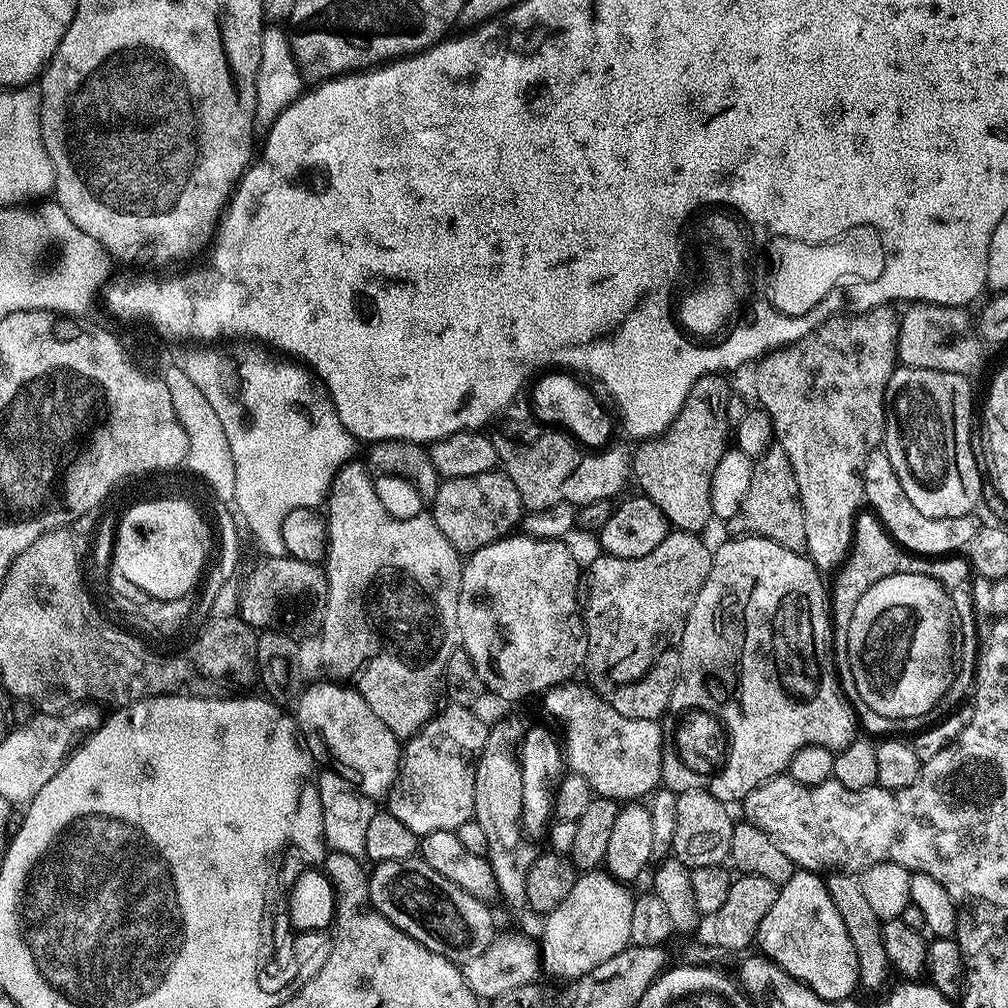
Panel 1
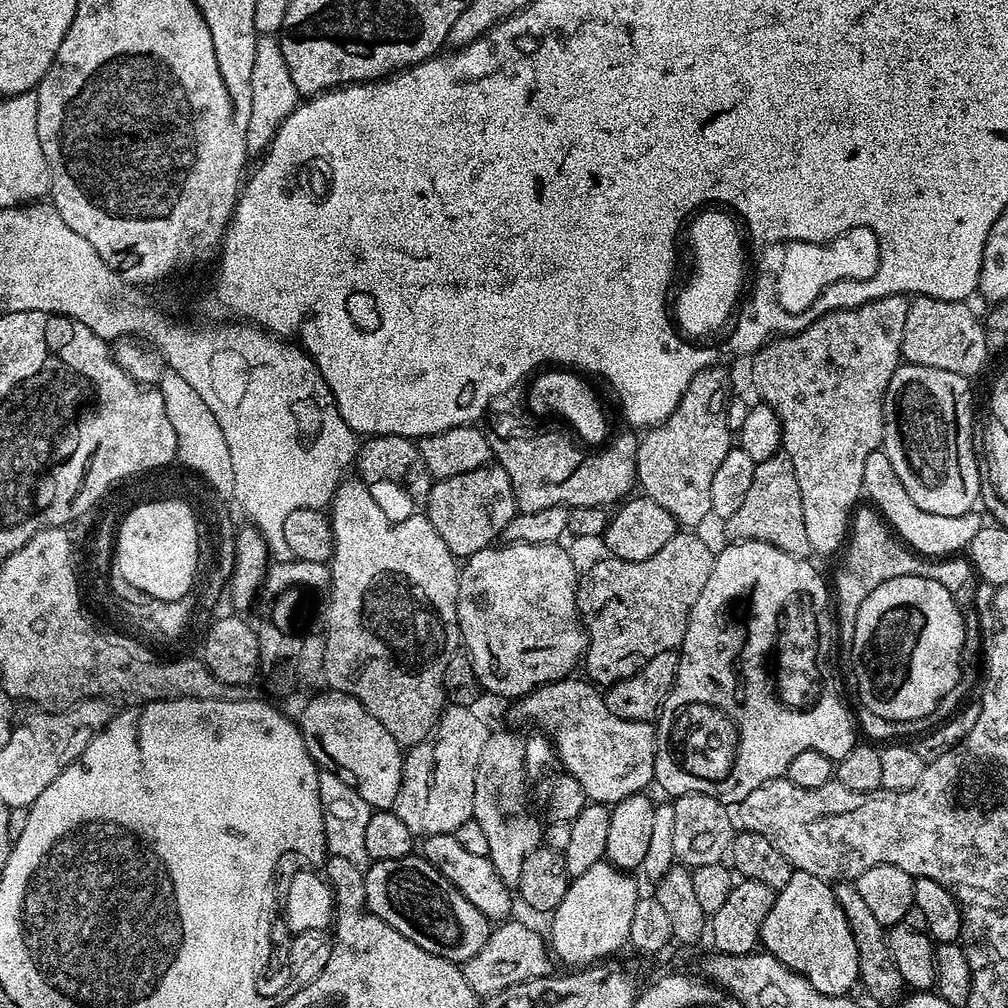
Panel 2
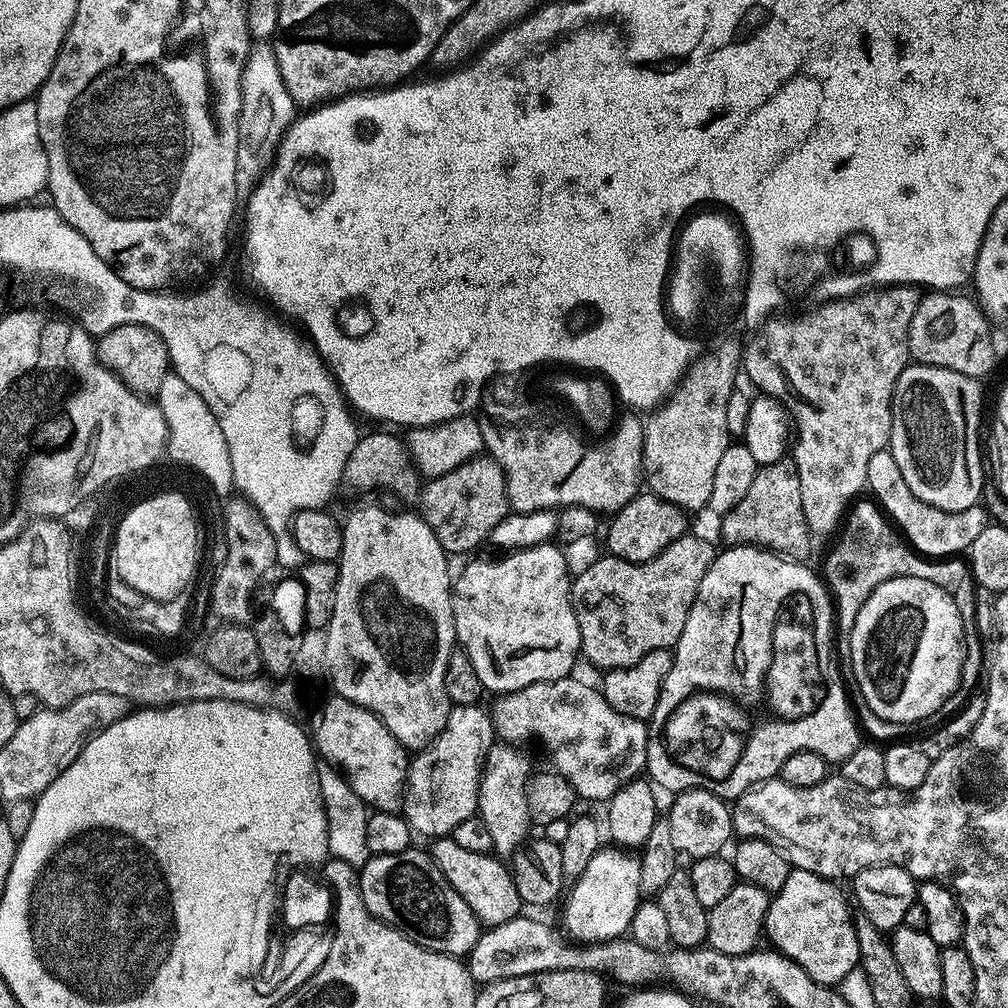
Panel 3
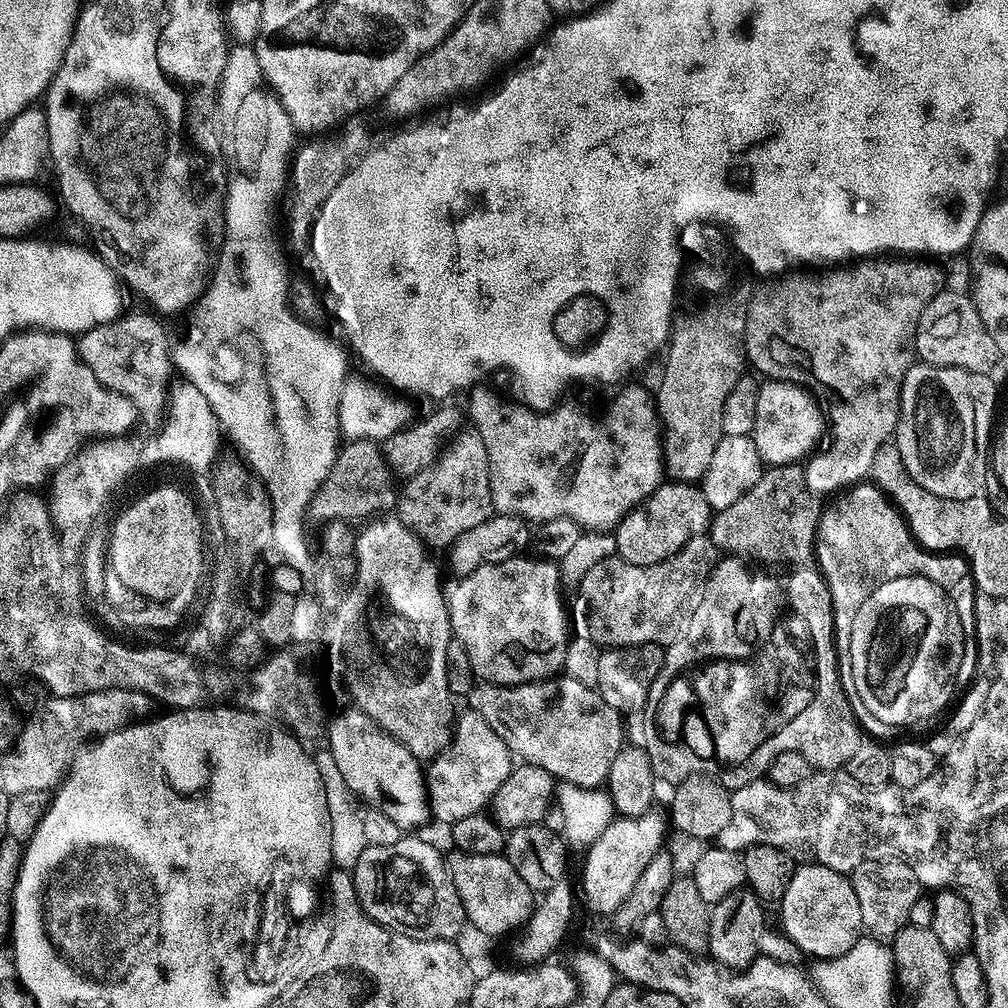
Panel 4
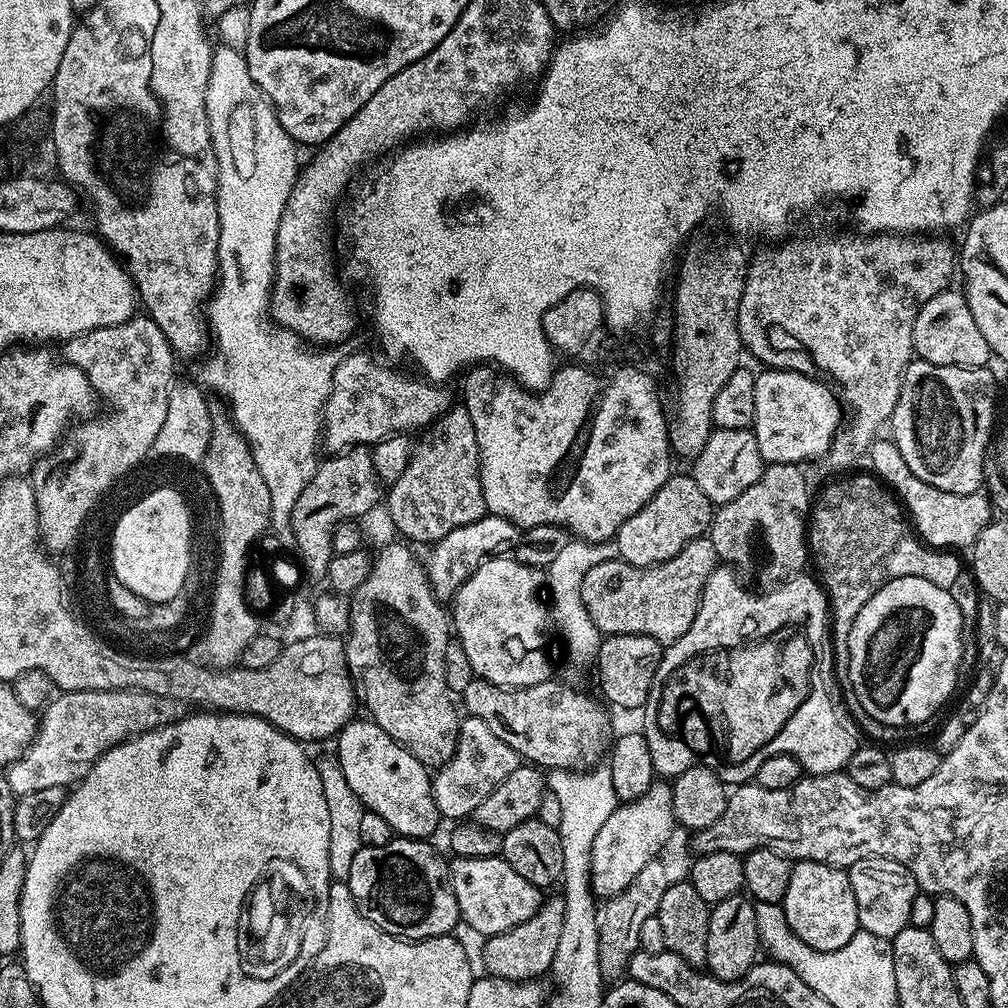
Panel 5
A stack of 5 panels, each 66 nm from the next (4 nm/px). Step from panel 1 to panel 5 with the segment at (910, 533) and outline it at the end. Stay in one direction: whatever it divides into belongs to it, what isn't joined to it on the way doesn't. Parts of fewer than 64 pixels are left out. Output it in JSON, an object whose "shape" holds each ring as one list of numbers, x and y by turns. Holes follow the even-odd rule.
{"shape":[[878,438,870,449,871,471,895,495,906,509,919,539,934,549,961,550,967,549,978,538,978,534,993,519,994,512,989,498,983,491,974,494,950,494,946,490,938,490,930,486,930,482,922,482,906,466,898,446,890,438]]}

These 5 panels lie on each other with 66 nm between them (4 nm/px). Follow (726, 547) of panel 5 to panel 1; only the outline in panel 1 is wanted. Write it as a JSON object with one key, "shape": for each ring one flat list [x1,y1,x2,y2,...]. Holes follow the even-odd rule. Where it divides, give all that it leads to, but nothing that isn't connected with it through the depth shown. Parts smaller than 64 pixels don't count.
{"shape":[[769,444,764,453,753,459,750,487,746,490,746,498,742,498,734,527,737,533,761,536,786,546,786,550,807,553,806,514,802,510,794,466,790,466,790,454,786,454,780,444]]}

